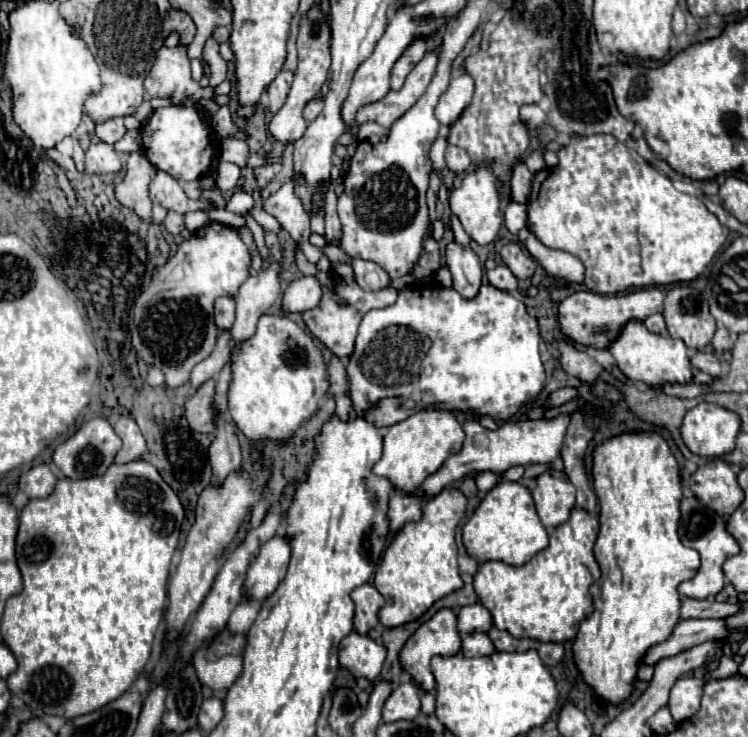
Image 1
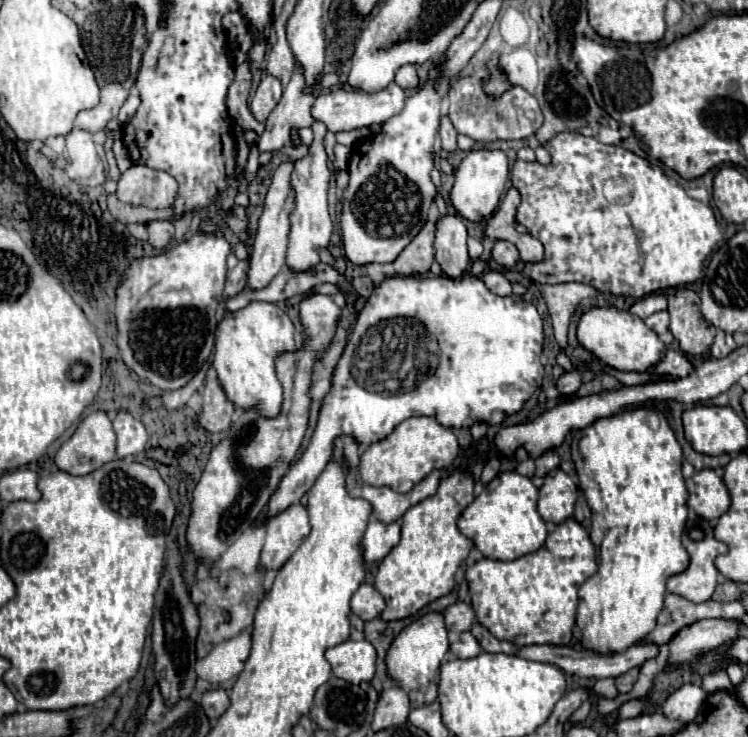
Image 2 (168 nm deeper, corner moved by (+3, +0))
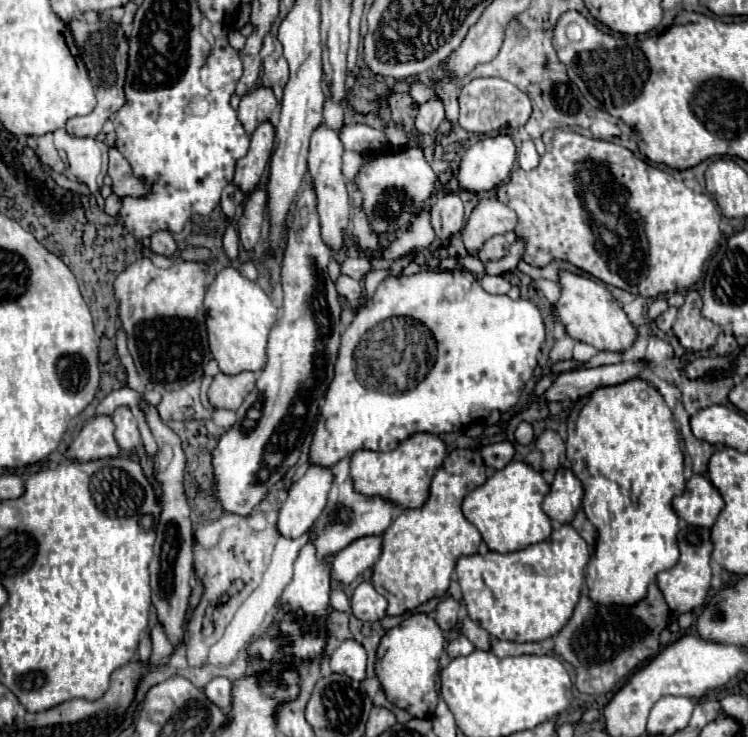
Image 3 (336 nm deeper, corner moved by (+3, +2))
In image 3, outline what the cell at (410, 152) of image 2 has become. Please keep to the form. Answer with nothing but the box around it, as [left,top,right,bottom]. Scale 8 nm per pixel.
[354,148,436,234]

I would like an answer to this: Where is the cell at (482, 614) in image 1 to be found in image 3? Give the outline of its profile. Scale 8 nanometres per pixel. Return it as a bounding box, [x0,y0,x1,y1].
[434,598,460,632]

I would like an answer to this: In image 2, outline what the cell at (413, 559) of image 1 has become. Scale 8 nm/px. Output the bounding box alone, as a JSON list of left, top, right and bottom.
[374,472,474,620]

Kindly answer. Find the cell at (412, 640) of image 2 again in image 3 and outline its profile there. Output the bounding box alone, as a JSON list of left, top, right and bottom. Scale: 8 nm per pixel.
[376,614,444,718]

